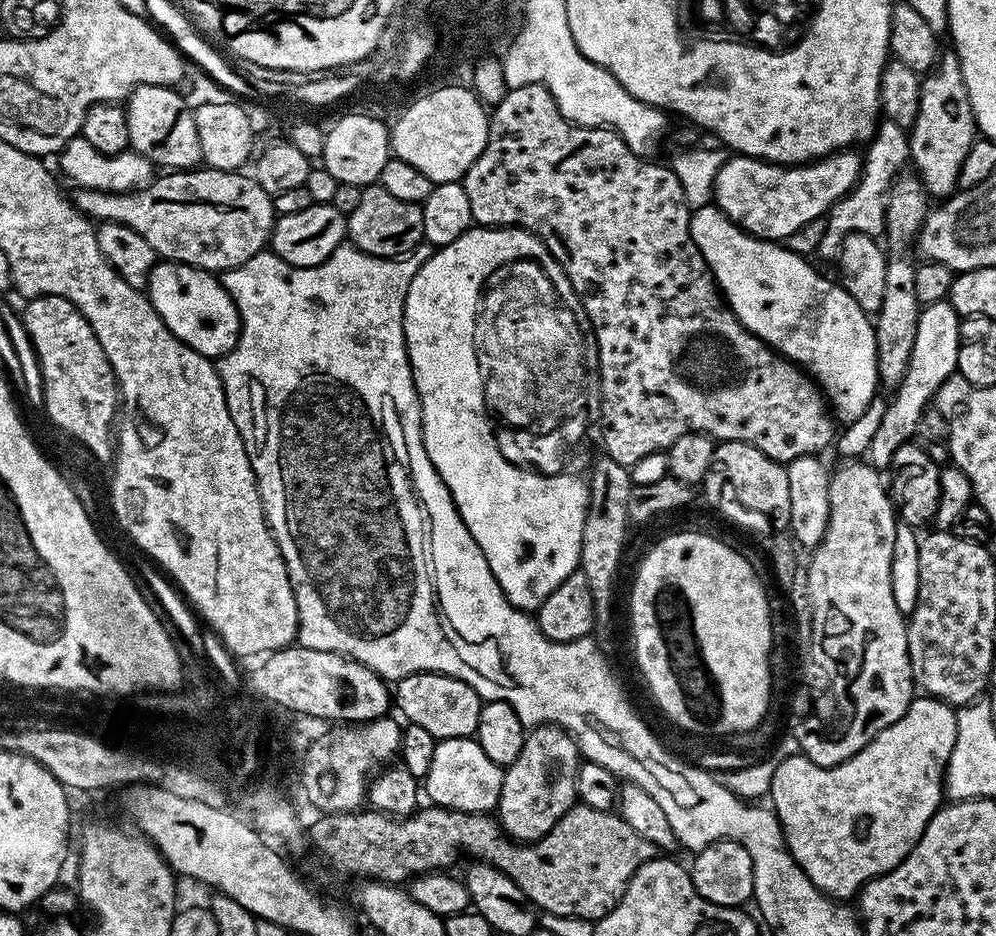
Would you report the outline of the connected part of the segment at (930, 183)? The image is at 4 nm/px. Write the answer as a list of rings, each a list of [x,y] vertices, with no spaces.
[[[955,51],[941,55],[937,65],[920,81],[920,109],[908,137],[908,154],[929,197],[947,198],[957,191],[962,162],[970,154],[970,146],[978,138],[974,110],[962,78],[960,59]]]

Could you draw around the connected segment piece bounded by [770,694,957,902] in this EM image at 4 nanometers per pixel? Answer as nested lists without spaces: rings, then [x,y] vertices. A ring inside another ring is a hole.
[[[924,694],[913,699],[912,705],[906,710],[906,714],[902,714],[902,718],[898,718],[898,722],[886,726],[886,730],[882,730],[870,743],[862,746],[862,750],[858,750],[858,754],[854,754],[838,766],[823,768],[810,762],[808,757],[803,754],[791,756],[777,763],[770,789],[770,807],[780,822],[780,831],[784,833],[784,843],[788,846],[788,853],[794,857],[796,865],[806,874],[806,878],[810,878],[810,882],[814,882],[816,889],[823,892],[825,896],[835,901],[848,902],[848,899],[851,896],[853,899],[868,881],[885,876],[887,872],[895,870],[908,857],[910,850],[918,842],[918,838],[922,838],[930,818],[934,818],[936,811],[941,808],[942,797],[946,792],[943,785],[944,774],[948,770],[948,759],[954,750],[956,741],[956,713],[957,709],[953,705]]]

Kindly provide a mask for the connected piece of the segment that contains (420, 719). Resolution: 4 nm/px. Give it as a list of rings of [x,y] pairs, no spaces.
[[[415,672],[406,678],[395,681],[394,684],[395,711],[400,711],[405,716],[403,719],[407,723],[414,726],[422,726],[424,729],[430,730],[430,734],[434,734],[437,741],[475,737],[481,707],[482,701],[480,695],[470,685],[458,678],[447,676],[441,672]]]

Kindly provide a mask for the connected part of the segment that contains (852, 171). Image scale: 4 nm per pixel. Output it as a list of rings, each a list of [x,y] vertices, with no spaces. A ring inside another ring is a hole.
[[[841,150],[832,153],[830,156],[824,157],[823,160],[814,160],[810,164],[798,164],[795,166],[785,166],[783,164],[770,164],[766,160],[756,160],[752,156],[742,156],[732,154],[725,159],[724,165],[718,170],[718,174],[714,178],[714,186],[712,187],[712,198],[717,208],[721,212],[725,212],[728,217],[736,223],[743,232],[749,232],[751,236],[756,236],[760,240],[770,240],[773,242],[787,241],[790,234],[794,234],[794,230],[798,230],[802,226],[806,226],[806,222],[811,220],[819,220],[825,215],[834,205],[842,199],[848,191],[860,180],[860,172],[862,169],[862,156],[856,150]]]

